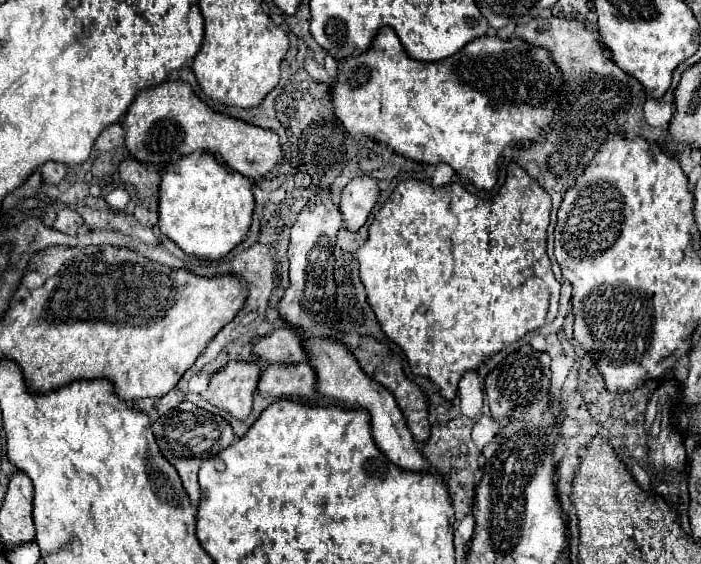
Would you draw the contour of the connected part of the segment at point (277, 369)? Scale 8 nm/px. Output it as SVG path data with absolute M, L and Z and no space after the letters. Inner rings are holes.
M270 364L260 376L258 394L316 400L316 370L310 364Z

